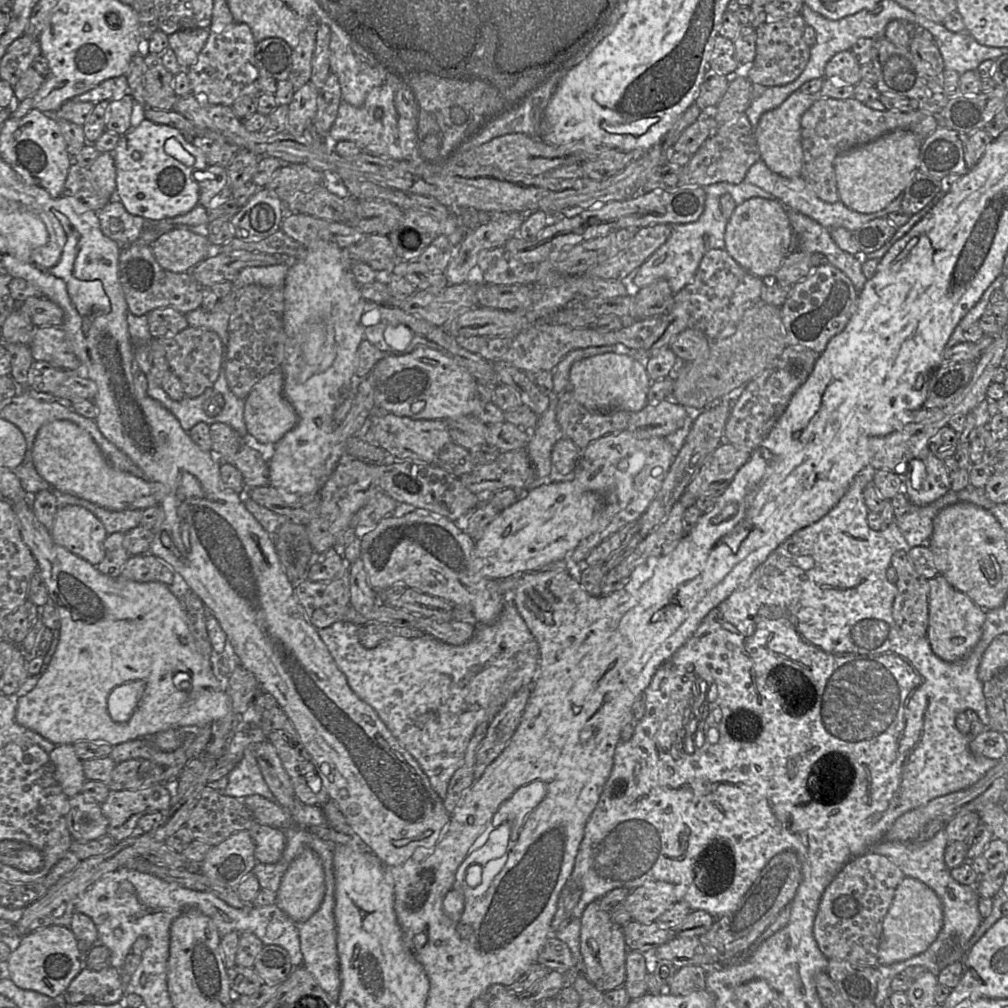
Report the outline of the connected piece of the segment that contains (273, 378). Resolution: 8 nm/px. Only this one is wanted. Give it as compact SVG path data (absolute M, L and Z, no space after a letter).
M281 367L261 379L245 399L244 420L249 435L261 443L275 443L292 430L298 416L283 394L284 374Z

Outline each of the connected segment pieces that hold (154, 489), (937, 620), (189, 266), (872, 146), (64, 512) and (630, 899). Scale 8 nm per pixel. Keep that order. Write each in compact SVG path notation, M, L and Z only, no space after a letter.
M68 420L49 422L39 429L33 443L32 459L38 474L52 487L109 510L144 510L160 504L167 494L163 483L111 466L89 433Z
M943 575L929 579L929 614L927 639L933 653L942 661L953 663L966 658L978 643L985 610L978 607L969 597L953 588Z
M172 229L160 235L152 244L155 259L164 269L191 272L210 256L213 245L208 237L187 229Z
M896 129L839 154L834 159L834 171L840 201L848 208L866 214L886 208L905 190L919 170L922 142L911 131Z
M82 506L59 507L50 533L58 545L94 566L105 556L104 541L108 536L105 526L97 516Z
M655 881L631 890L623 904L632 920L652 923L679 900L675 884Z

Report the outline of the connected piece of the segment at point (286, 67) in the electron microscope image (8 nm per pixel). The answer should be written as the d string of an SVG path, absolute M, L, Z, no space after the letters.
M267 38L256 44L259 93L275 94L278 85L288 80L293 49L280 38Z

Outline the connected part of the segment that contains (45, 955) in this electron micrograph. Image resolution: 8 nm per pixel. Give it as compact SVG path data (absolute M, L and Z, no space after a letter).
M51 925L17 940L7 959L7 978L18 987L62 999L73 978L83 967L81 944L69 927Z

